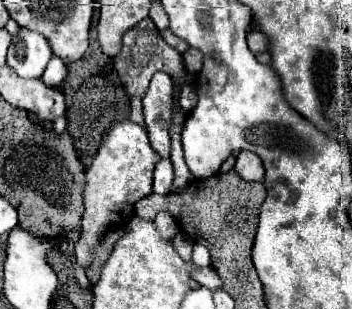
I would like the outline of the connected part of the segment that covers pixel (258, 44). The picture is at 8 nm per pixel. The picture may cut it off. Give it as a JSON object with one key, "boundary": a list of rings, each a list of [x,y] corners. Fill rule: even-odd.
{"boundary":[[[250,30],[250,32],[248,32],[248,48],[250,48],[254,54],[264,52],[264,50],[266,50],[266,44],[268,44],[268,40],[266,40],[266,36],[264,36],[262,32],[258,32],[258,30]]]}

